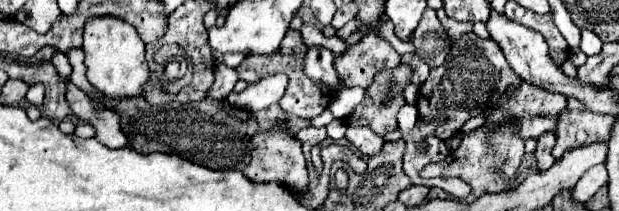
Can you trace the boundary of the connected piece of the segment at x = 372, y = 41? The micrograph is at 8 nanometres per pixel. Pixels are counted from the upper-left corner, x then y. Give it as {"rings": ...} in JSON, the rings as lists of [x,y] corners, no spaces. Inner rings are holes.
{"rings":[[[381,18],[379,24],[371,28],[371,32],[361,42],[357,42],[357,46],[351,46],[335,58],[335,70],[343,78],[345,86],[367,88],[373,82],[377,70],[399,66],[401,56],[387,40],[377,34],[385,22],[387,20]]]}

